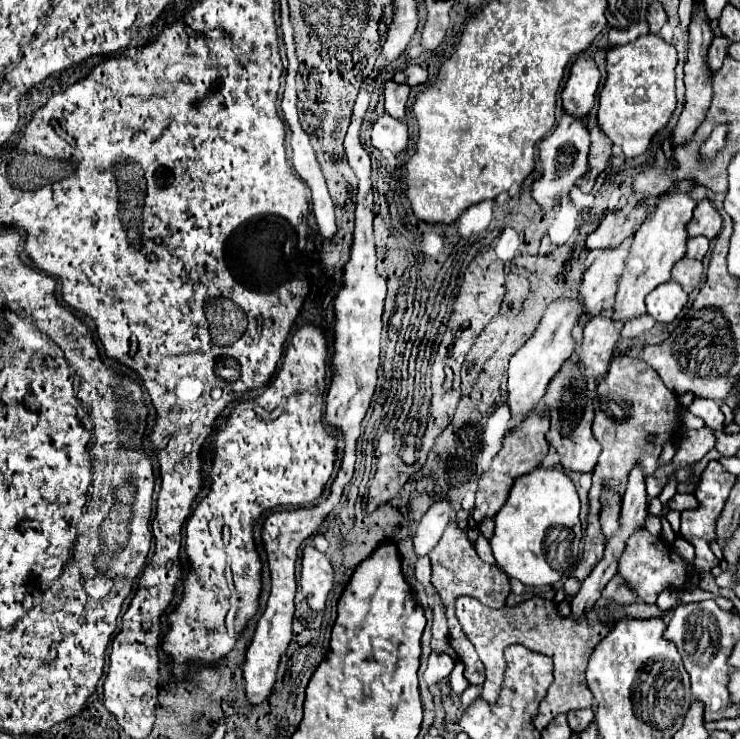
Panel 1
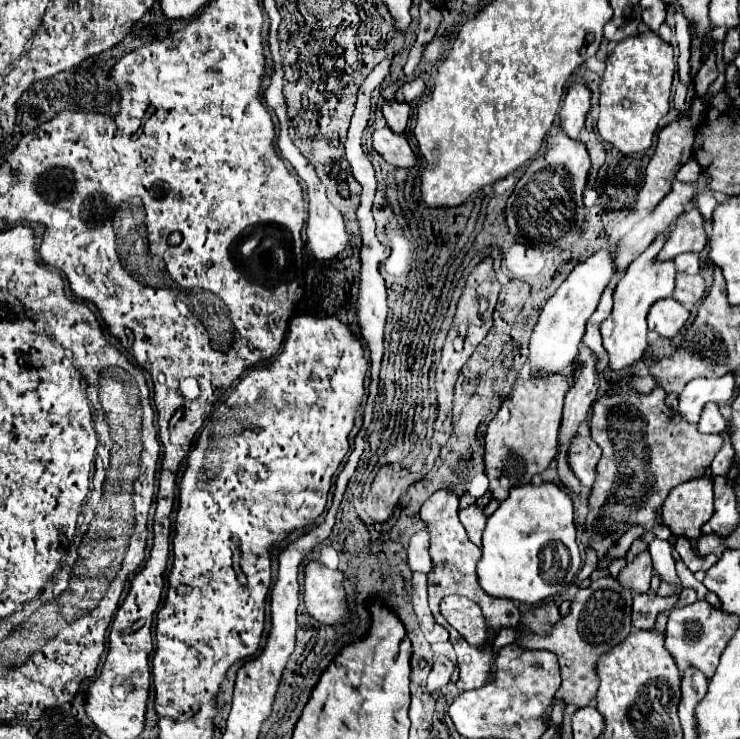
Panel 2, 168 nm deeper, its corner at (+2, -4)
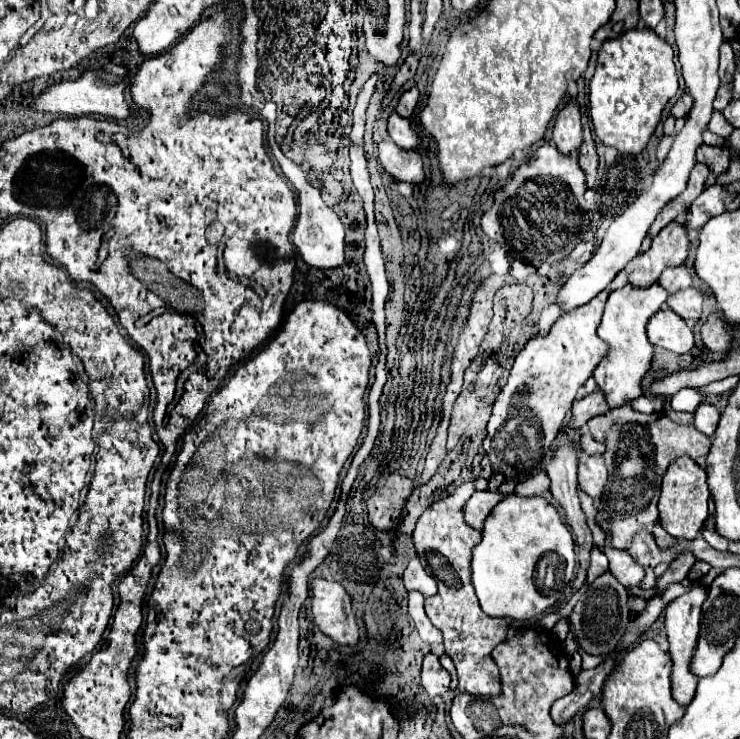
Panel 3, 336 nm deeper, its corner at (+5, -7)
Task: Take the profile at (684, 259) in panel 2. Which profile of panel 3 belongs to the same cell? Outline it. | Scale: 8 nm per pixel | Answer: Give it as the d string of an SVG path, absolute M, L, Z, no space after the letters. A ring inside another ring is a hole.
M682 264L682 266L672 266L672 268L666 268L660 278L658 278L660 286L664 286L668 290L668 294L676 292L676 290L684 290L684 288L690 288L692 286L692 276L688 272L688 266Z

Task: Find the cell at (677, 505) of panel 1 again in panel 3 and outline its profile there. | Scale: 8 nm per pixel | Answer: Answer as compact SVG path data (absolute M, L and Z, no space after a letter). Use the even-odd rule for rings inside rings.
M688 456L674 460L662 478L662 494L658 502L660 526L678 540L694 540L708 516L708 496L708 474Z

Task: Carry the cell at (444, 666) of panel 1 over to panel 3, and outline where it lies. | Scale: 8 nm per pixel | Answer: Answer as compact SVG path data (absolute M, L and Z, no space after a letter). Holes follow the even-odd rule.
M428 654L422 664L422 686L430 696L444 694L450 686L450 674L442 668L436 654Z

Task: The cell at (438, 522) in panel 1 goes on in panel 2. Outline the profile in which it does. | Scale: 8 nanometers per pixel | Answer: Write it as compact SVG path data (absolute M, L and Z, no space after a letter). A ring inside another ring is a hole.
M427 529L419 531L413 535L411 543L409 543L409 569L411 571L419 571L419 573L429 573L433 569L433 561L429 555L429 533Z

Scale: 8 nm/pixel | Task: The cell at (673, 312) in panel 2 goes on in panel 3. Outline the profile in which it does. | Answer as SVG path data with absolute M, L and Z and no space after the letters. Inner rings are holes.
M670 308L658 310L658 314L648 320L648 338L654 346L666 348L676 354L686 354L694 344L692 330Z

